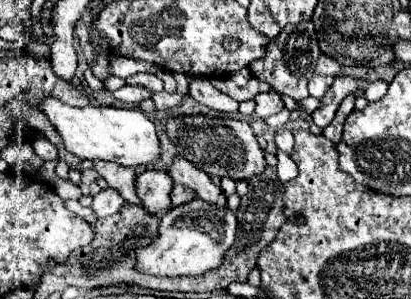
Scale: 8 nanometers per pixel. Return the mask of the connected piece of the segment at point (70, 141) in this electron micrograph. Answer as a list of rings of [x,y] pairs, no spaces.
[[[44,99],[40,111],[64,139],[64,147],[80,159],[104,159],[124,167],[148,167],[160,159],[160,141],[154,123],[138,109],[122,107],[70,107],[58,99]]]

